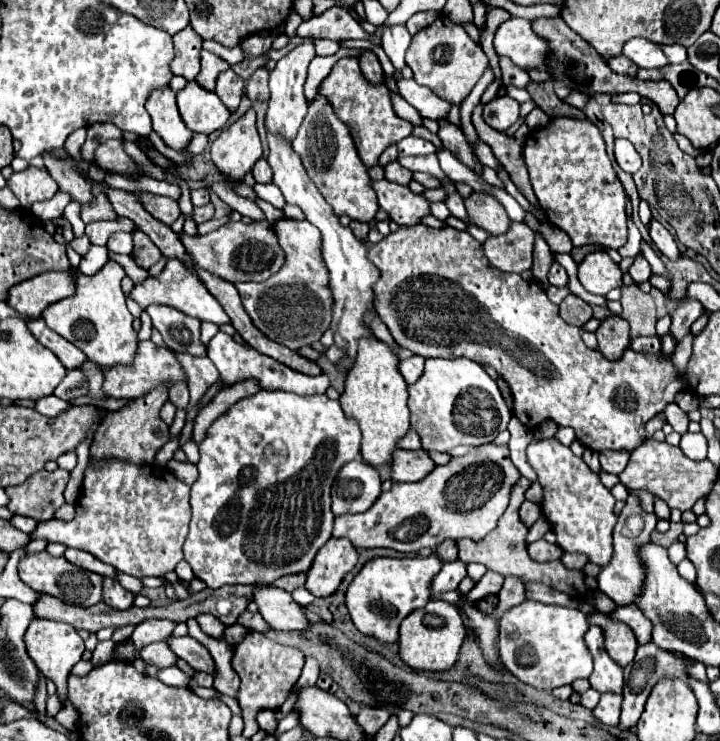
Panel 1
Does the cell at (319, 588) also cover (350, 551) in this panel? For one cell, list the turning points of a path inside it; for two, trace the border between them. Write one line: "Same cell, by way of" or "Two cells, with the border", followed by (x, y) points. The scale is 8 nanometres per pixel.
Same cell, by way of (346, 567)

